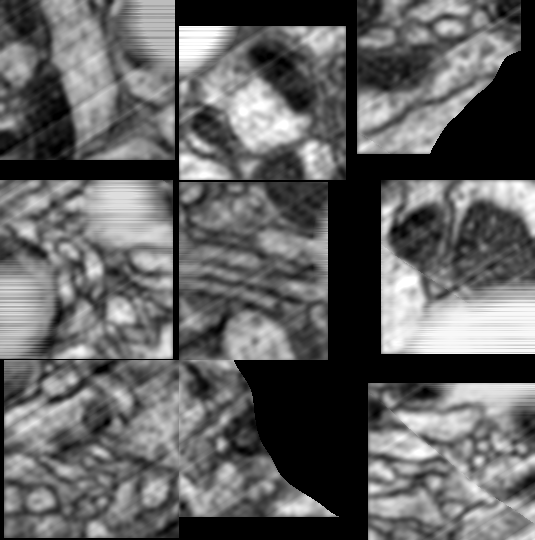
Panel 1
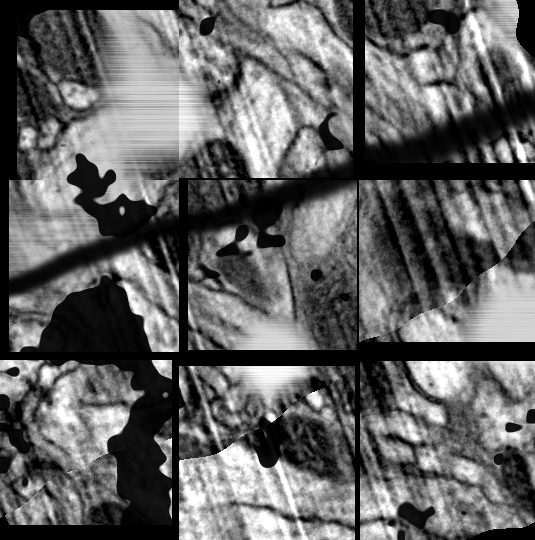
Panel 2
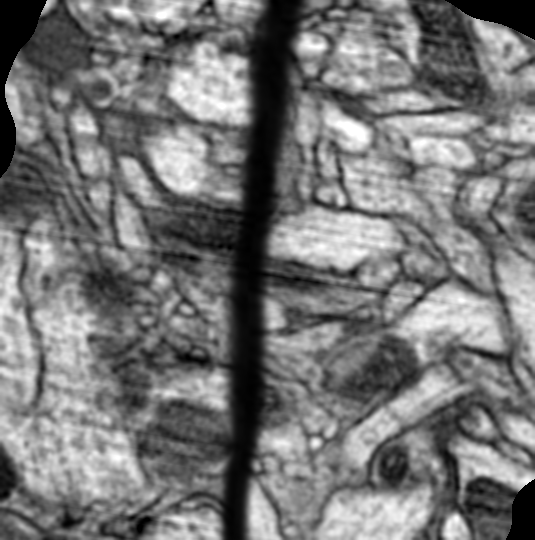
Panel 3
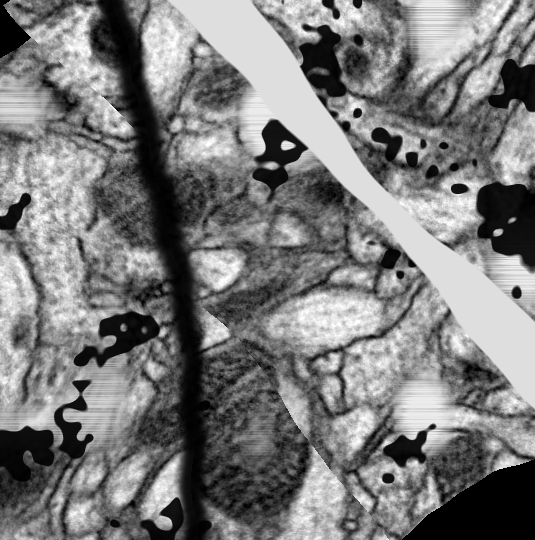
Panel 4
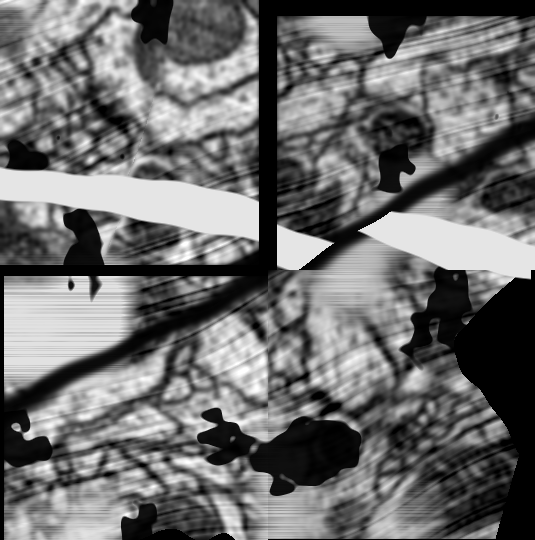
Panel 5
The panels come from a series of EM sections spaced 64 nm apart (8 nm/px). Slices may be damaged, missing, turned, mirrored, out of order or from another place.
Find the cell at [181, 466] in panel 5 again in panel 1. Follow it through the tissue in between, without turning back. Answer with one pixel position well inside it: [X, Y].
[42, 425]

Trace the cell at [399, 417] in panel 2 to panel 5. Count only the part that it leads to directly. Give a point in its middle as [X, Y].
[32, 211]

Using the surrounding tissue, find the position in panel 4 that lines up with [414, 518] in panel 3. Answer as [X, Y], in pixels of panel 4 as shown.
[367, 11]

